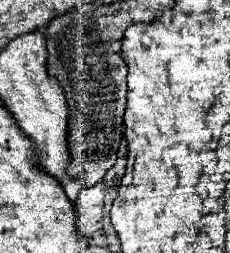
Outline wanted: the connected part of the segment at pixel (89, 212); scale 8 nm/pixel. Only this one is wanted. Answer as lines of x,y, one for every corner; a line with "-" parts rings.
96,184
84,188
76,204
76,228
80,234
90,236
102,228
102,208
104,208
106,184

